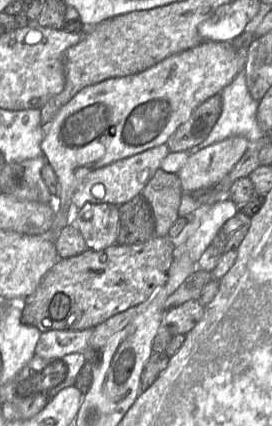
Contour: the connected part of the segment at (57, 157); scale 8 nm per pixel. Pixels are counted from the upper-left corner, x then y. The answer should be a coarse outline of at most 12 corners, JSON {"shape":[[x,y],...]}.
{"shape":[[204,40],[80,90],[45,127],[55,241],[91,171],[166,144],[244,70]]}

